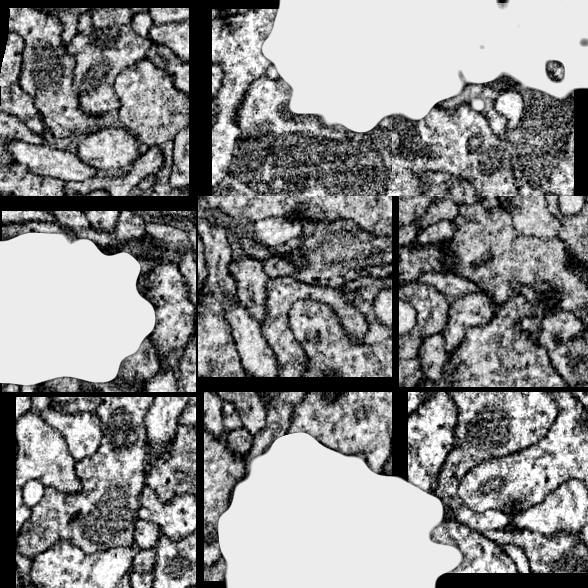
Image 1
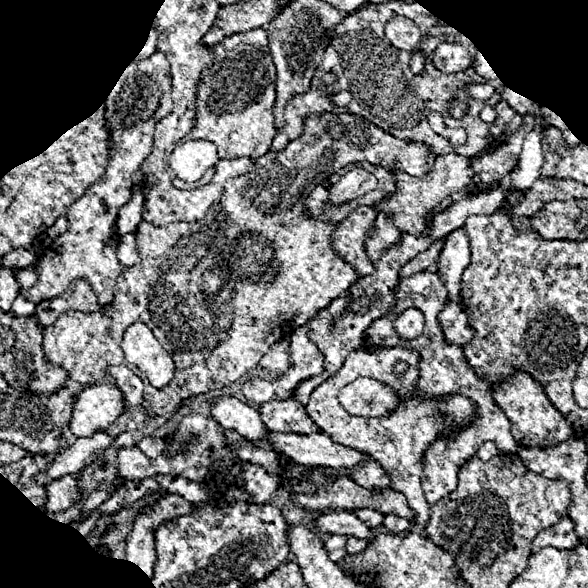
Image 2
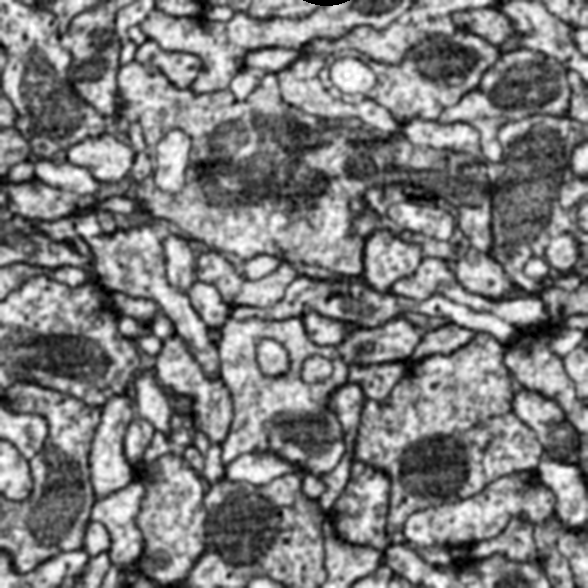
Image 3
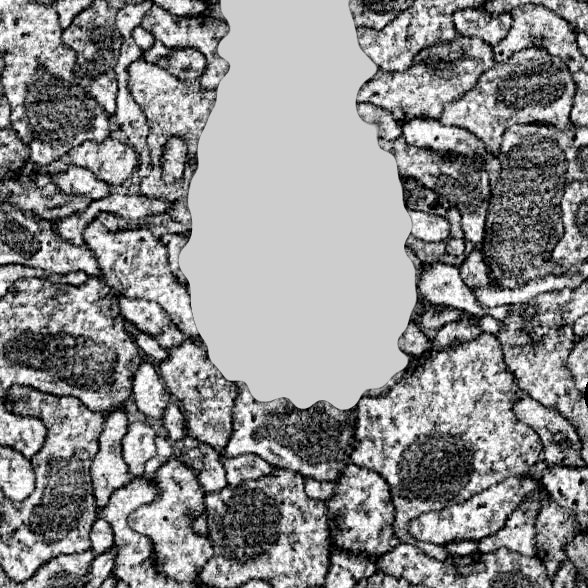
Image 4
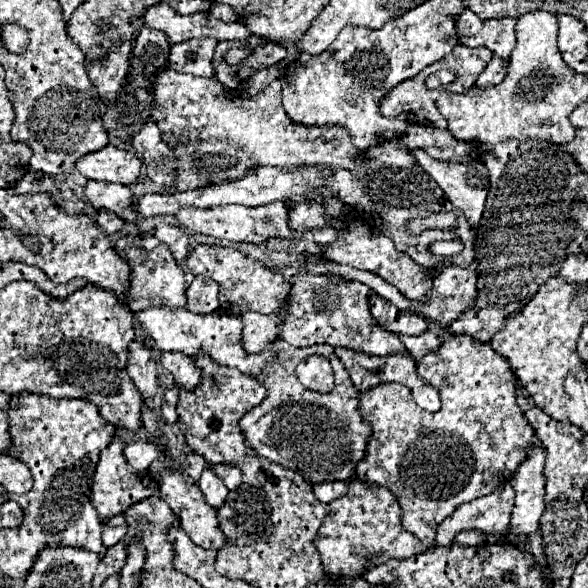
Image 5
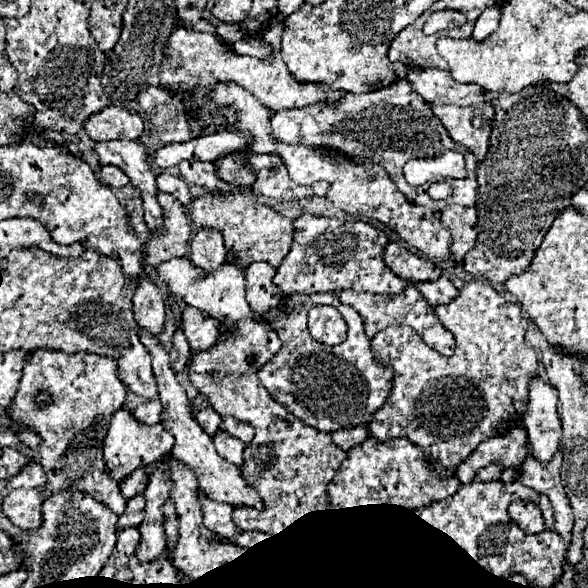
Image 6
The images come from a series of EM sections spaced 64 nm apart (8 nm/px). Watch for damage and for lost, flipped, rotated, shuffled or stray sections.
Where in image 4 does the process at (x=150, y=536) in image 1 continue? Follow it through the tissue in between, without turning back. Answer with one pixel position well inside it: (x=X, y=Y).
(x=101, y=538)

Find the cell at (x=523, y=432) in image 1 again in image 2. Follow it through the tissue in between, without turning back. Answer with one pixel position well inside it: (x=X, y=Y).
(x=532, y=302)

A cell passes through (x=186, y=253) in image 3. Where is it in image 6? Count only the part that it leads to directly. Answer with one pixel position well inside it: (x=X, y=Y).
(x=169, y=184)

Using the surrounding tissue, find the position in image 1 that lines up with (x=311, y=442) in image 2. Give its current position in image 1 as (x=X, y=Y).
(x=242, y=312)

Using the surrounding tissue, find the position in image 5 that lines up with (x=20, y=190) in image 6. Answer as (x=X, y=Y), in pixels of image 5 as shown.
(x=15, y=232)

